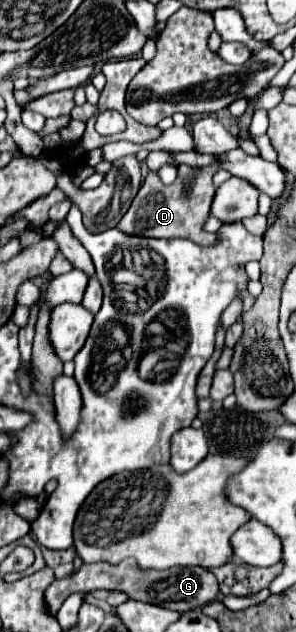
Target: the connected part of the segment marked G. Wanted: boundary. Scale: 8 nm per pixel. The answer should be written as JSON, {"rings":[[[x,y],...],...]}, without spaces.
{"rings":[[[124,560],[122,564],[114,566],[114,564],[106,564],[106,562],[98,562],[98,564],[82,564],[80,572],[76,572],[74,576],[66,576],[60,580],[54,580],[50,584],[50,588],[46,588],[46,608],[52,616],[56,616],[56,612],[62,606],[62,600],[66,600],[70,594],[74,592],[92,592],[92,590],[122,590],[126,592],[132,600],[140,600],[140,602],[150,602],[162,608],[170,608],[176,612],[188,612],[194,608],[202,608],[210,602],[216,600],[218,596],[218,582],[216,576],[200,566],[174,566],[168,570],[150,570],[150,572],[142,572],[142,568],[138,568],[138,564],[134,564],[134,560]]]}

